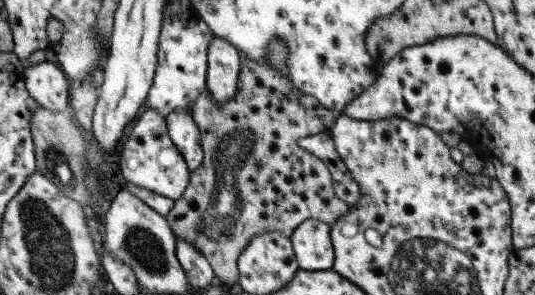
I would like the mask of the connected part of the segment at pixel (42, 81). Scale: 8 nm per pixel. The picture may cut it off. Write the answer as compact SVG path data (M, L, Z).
M44 60L26 65L22 75L27 94L38 107L57 113L69 106L70 81L58 64Z

